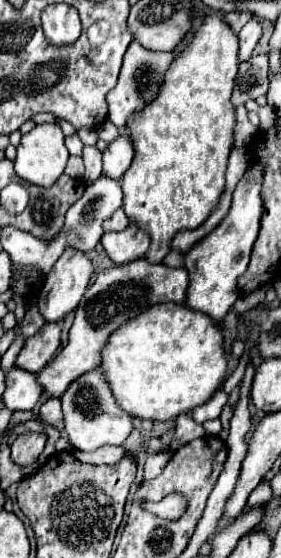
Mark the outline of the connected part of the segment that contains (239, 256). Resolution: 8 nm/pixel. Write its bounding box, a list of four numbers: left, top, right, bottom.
[186,162,264,322]

